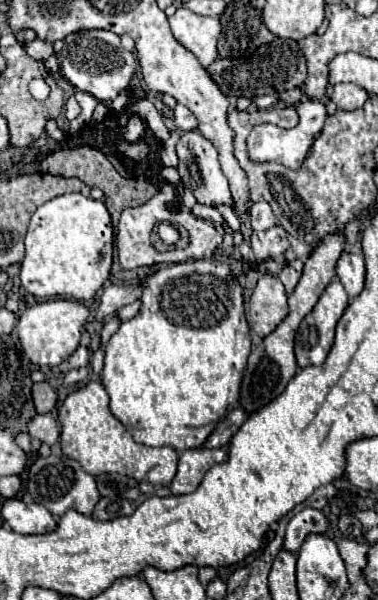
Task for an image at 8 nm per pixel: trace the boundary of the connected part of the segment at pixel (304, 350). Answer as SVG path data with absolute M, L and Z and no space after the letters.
M334 277L332 283L326 287L326 291L320 295L318 303L314 305L314 309L302 319L298 331L296 331L296 361L300 367L308 367L308 365L322 365L324 359L328 357L328 351L334 343L334 329L338 319L342 317L342 313L348 307L348 295L342 287L342 283Z

